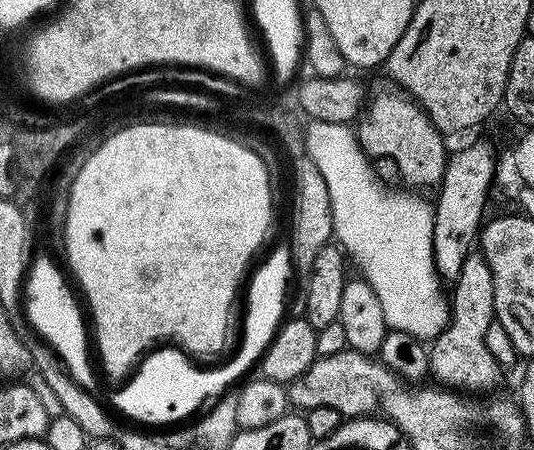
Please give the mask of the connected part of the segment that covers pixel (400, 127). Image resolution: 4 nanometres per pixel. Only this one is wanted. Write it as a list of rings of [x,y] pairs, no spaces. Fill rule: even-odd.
[[[400,89],[397,90],[374,92],[369,107],[366,110],[364,107],[356,119],[357,140],[366,155],[372,156],[374,159],[390,158],[397,165],[397,174],[406,182],[402,182],[406,187],[440,187],[447,165],[446,139],[441,131],[435,128],[435,124],[431,124],[423,107],[414,102],[412,97],[402,93]]]

